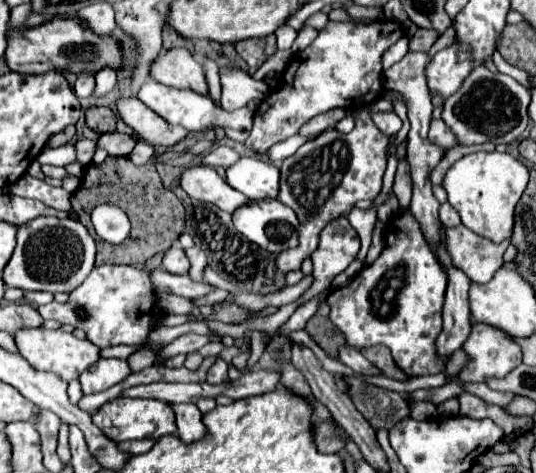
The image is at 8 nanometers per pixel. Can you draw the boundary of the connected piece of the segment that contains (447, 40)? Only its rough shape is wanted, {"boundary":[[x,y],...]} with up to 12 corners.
{"boundary":[[450,26],[428,51],[433,57],[438,51],[455,42],[456,31]]}

